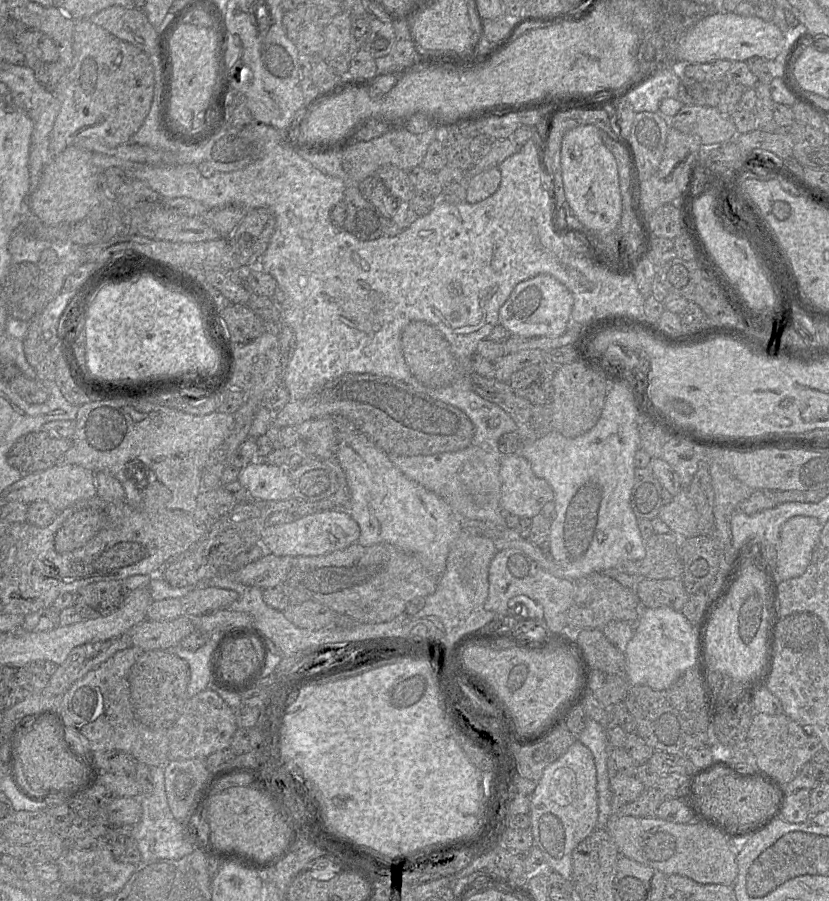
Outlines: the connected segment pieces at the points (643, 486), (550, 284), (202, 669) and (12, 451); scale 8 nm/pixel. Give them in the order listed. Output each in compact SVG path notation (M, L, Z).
M649 467L635 469L631 508L637 518L652 520L658 516L661 507L672 499L673 496L662 487Z
M539 274L514 287L499 310L499 323L512 335L555 338L569 329L572 308L571 292L556 278L548 274Z
M209 635L209 641L196 650L188 650L180 645L172 649L173 652L184 659L189 666L188 699L212 686L214 638L215 637L210 637Z
M41 431L32 432L13 443L7 451L6 460L22 474L30 474L60 462L70 447L71 439L53 438Z

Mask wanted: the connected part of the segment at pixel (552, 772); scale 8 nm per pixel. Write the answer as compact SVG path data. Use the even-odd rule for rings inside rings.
M576 740L556 761L542 772L530 801L530 833L533 846L537 847L546 859L550 870L558 872L571 881L572 852L576 846L598 828L597 775L593 754L588 747Z

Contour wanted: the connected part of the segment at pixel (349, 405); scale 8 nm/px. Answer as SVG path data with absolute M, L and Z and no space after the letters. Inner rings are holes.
M349 373L328 381L308 398L289 401L274 414L273 425L277 428L298 427L305 421L327 416L340 416L347 419L388 455L416 456L456 452L468 447L474 436L473 423L460 409L435 399L404 381L373 374Z

